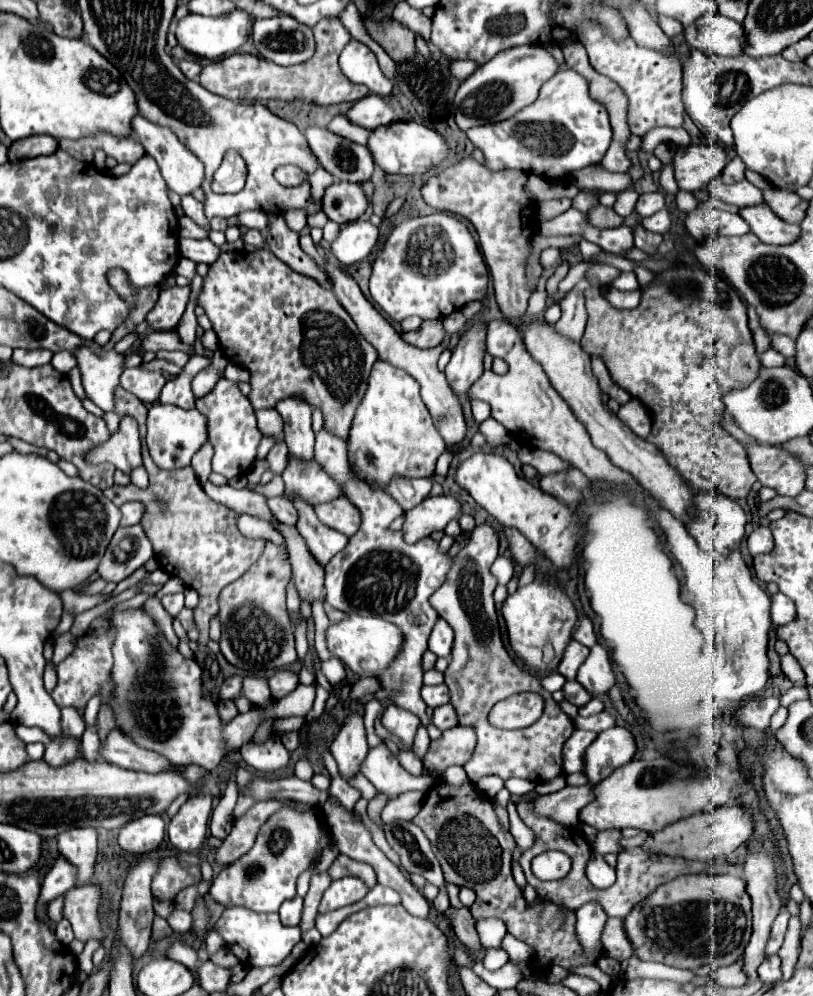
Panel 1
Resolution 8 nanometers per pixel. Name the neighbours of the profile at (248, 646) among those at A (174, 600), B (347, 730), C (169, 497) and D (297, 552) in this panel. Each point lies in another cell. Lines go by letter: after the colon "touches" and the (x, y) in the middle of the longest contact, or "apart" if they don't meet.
A: apart
B: apart
C: touches (239, 576)
D: touches (289, 562)

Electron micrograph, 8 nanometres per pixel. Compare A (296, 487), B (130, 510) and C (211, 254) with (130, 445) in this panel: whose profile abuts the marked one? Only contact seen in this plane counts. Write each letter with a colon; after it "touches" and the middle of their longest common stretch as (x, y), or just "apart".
A: apart
B: apart
C: apart

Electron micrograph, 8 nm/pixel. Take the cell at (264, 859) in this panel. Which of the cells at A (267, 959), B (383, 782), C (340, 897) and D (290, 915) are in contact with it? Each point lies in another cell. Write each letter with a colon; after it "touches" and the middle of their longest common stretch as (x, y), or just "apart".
A: touches (252, 909)
B: apart
C: apart
D: touches (285, 901)

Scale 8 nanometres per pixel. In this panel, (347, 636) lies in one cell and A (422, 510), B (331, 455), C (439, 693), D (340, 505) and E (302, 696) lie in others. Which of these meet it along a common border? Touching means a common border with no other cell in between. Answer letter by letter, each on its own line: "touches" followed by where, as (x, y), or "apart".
A: apart
B: touches (400, 645)
C: apart
D: apart
E: apart

